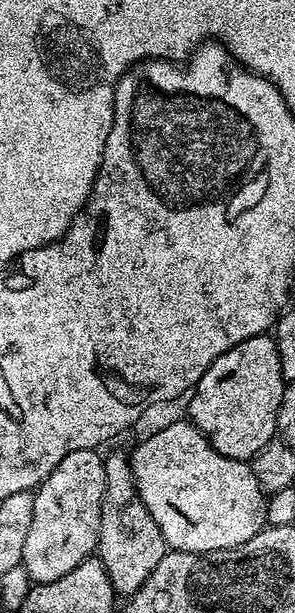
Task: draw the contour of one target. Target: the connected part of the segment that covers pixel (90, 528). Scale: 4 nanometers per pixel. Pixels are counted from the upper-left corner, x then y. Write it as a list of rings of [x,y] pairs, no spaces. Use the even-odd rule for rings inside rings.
[[[94,448],[66,454],[66,458],[62,458],[62,462],[58,462],[58,466],[54,466],[52,473],[35,489],[34,518],[30,522],[30,531],[26,533],[26,543],[22,546],[22,564],[33,584],[58,582],[58,578],[70,574],[74,566],[89,559],[97,551],[102,522],[102,494],[105,490],[104,456]]]

